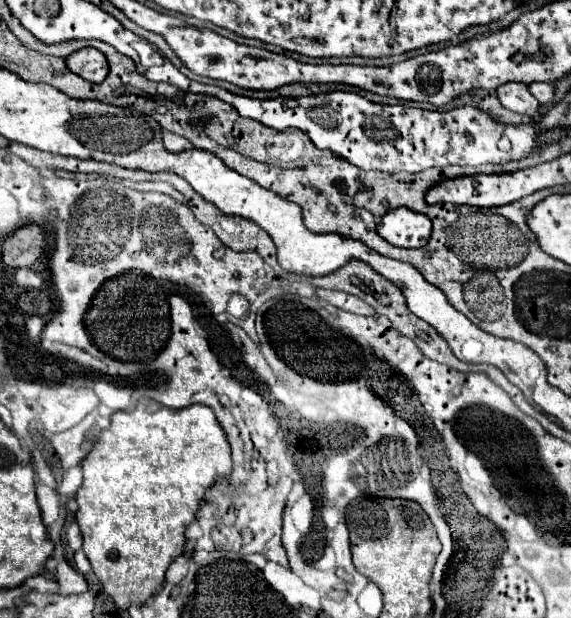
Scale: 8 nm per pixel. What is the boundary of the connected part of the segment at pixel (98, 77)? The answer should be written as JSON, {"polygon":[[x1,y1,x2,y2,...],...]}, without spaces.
{"polygon":[[80,49,66,57,66,65,72,73,90,83,102,83,108,75,108,61,98,49]]}

